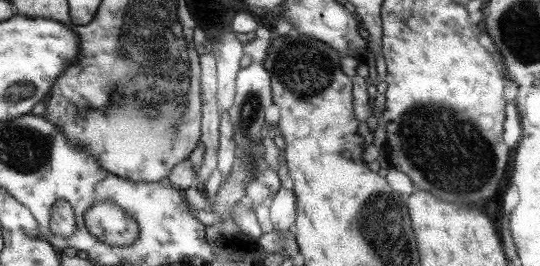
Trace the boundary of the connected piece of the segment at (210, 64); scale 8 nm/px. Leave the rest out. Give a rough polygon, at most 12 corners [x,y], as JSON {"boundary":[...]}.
{"boundary":[[217,63],[201,64],[201,141],[197,177],[202,186],[218,167]]}

